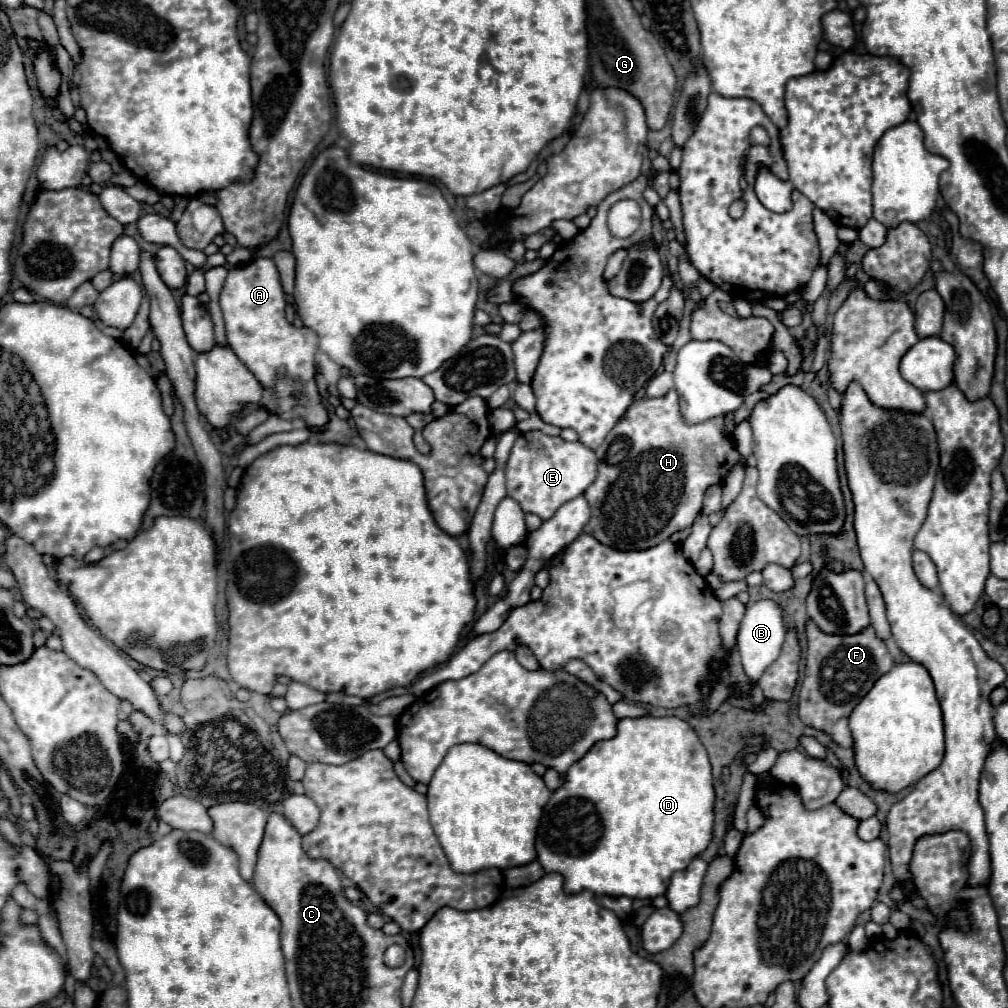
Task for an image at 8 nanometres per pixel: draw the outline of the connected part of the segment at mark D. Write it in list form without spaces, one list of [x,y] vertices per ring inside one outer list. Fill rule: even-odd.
[[[651,715],[619,719],[617,735],[593,745],[589,755],[567,771],[565,783],[553,791],[537,833],[537,859],[545,871],[563,875],[567,893],[591,891],[609,897],[655,899],[665,895],[675,871],[685,869],[693,857],[709,847],[713,839],[713,807],[711,763],[687,721]]]

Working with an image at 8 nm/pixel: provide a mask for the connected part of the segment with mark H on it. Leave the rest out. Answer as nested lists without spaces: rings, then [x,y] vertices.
[[[669,391],[663,397],[635,399],[627,415],[617,423],[617,427],[613,427],[613,431],[609,431],[607,439],[595,451],[595,455],[599,461],[599,475],[587,487],[585,499],[589,501],[593,521],[597,523],[587,523],[583,533],[593,535],[599,543],[617,551],[643,551],[659,545],[673,533],[691,527],[695,517],[701,513],[703,493],[707,487],[713,483],[723,483],[727,473],[741,459],[735,443],[723,431],[723,417],[689,427],[681,419],[675,391]]]

